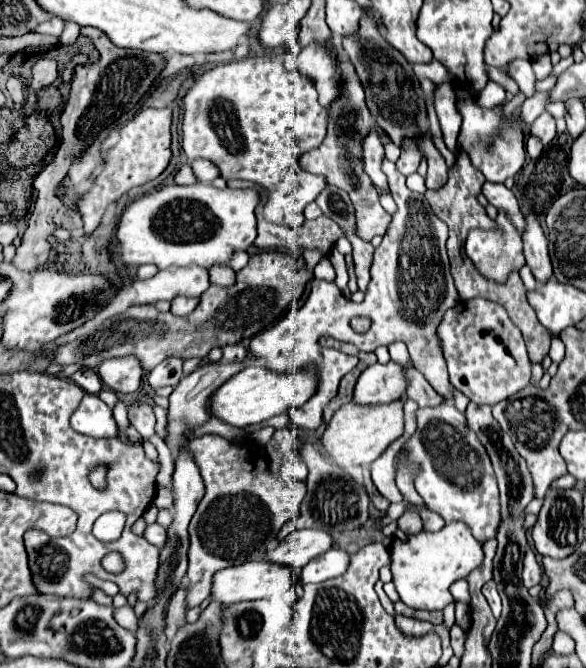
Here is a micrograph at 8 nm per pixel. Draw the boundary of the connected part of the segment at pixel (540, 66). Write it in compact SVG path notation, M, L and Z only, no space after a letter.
M540 57L536 61L532 61L532 67L534 67L534 73L536 73L536 79L542 81L546 77L552 75L552 63L550 63L550 57Z

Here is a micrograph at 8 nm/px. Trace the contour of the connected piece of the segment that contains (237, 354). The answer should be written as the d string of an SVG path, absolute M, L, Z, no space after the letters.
M226 345L222 347L222 361L230 363L230 361L244 361L248 357L246 353L246 347L244 345Z

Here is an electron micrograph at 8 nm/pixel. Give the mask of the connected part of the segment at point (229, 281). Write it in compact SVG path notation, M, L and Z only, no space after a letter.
M212 265L210 281L218 285L234 285L234 271L230 265Z

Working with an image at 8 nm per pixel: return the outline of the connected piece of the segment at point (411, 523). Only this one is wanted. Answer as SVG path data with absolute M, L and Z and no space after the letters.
M404 513L400 519L398 519L398 527L404 531L404 533L418 533L424 529L424 523L420 519L418 513Z

